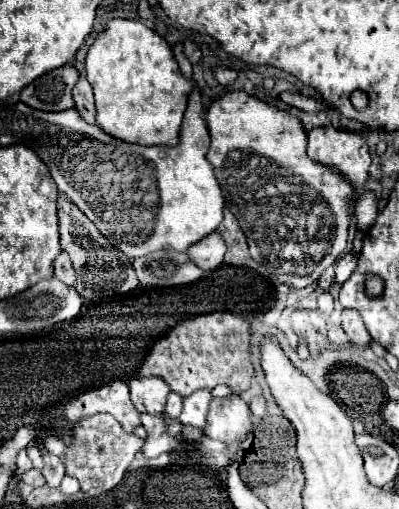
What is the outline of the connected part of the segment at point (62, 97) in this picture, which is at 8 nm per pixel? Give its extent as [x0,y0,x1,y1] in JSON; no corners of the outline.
[34,64,78,112]

